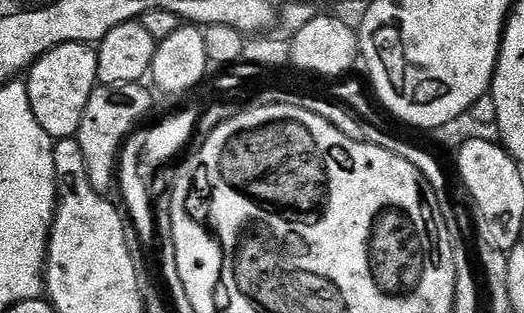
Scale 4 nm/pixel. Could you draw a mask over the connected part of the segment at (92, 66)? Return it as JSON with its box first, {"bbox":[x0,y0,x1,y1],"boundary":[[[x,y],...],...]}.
{"bbox":[26,44,98,141],"boundary":[[[63,44],[32,65],[26,76],[30,107],[39,126],[55,141],[73,139],[82,126],[86,102],[98,87],[97,49],[86,44]]]}

